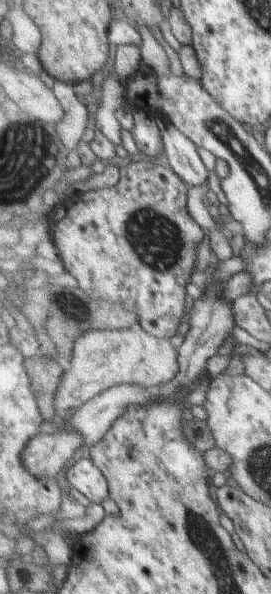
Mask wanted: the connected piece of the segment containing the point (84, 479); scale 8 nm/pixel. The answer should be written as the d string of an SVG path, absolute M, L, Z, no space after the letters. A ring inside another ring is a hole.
M90 455L78 459L67 471L71 486L91 503L102 504L109 496L109 482Z

